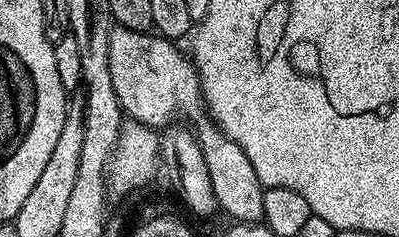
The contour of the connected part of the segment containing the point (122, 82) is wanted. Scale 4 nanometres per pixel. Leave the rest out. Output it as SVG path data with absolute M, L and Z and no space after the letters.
M113 26L108 37L108 56L110 57L110 81L114 81L114 93L123 108L129 109L135 118L146 127L163 129L173 122L168 110L179 99L200 99L200 76L195 63L187 54L179 51L175 42L169 41L155 33L138 33L134 29Z

